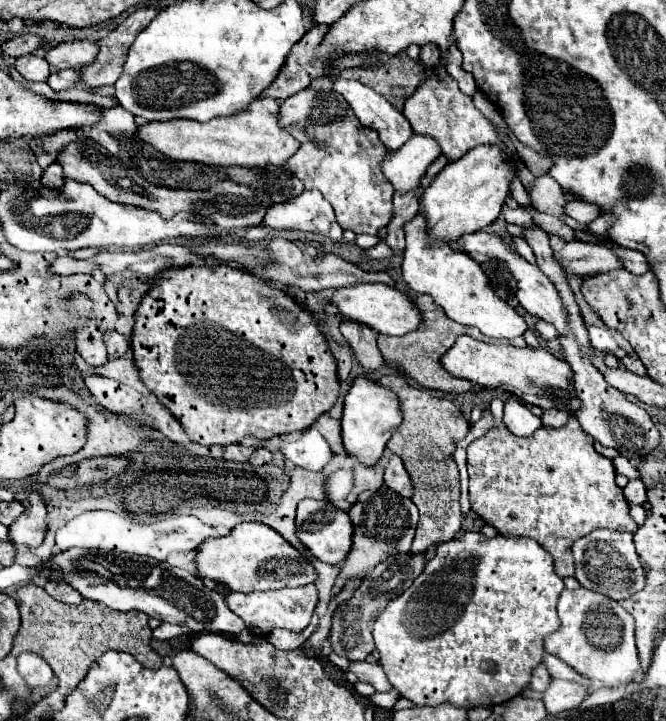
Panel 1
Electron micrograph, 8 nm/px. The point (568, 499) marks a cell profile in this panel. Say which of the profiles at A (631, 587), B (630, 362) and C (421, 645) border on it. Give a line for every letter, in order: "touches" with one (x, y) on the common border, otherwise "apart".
A: touches (588, 534)
B: apart
C: touches (541, 546)

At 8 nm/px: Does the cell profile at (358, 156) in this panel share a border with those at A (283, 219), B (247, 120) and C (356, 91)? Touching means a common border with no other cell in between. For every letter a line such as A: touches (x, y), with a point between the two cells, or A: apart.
A: touches (329, 204)
B: touches (290, 133)
C: touches (359, 120)

